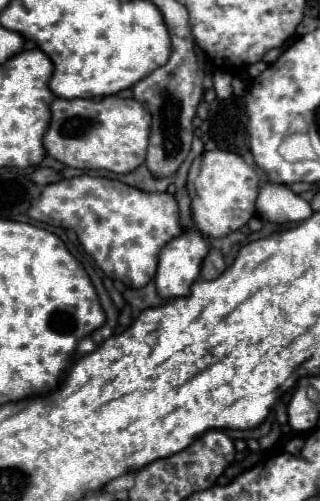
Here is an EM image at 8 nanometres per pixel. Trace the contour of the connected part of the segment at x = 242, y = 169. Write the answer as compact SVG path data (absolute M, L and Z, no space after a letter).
M225 150L203 152L189 168L187 190L191 198L191 218L197 228L209 238L223 238L249 222L255 214L255 198L259 188L259 176L245 160Z

